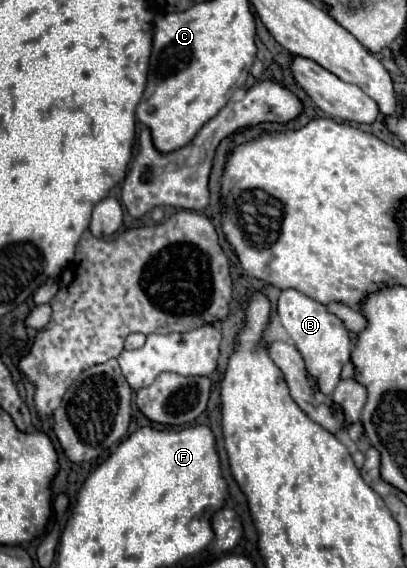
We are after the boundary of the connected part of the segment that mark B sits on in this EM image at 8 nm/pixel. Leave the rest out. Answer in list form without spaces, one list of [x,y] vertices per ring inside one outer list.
[[[292,288],[282,290],[276,310],[278,310],[278,318],[280,318],[282,326],[286,328],[286,332],[294,340],[296,348],[300,350],[300,354],[306,362],[308,374],[316,376],[320,390],[326,396],[330,396],[334,392],[336,384],[340,382],[342,366],[350,360],[352,342],[350,342],[350,334],[348,334],[344,322],[338,316],[330,314],[324,304],[320,304],[320,302],[308,298],[306,294],[292,290]]]

